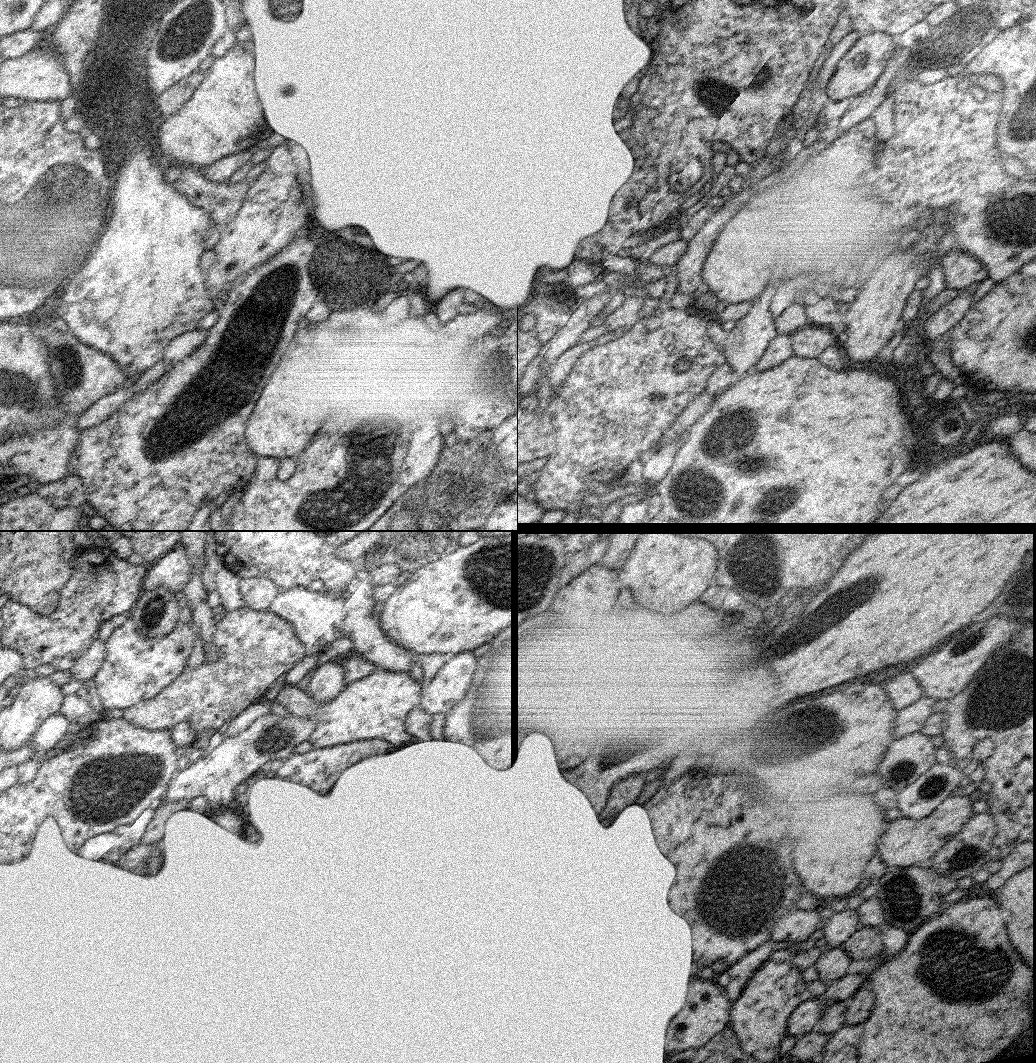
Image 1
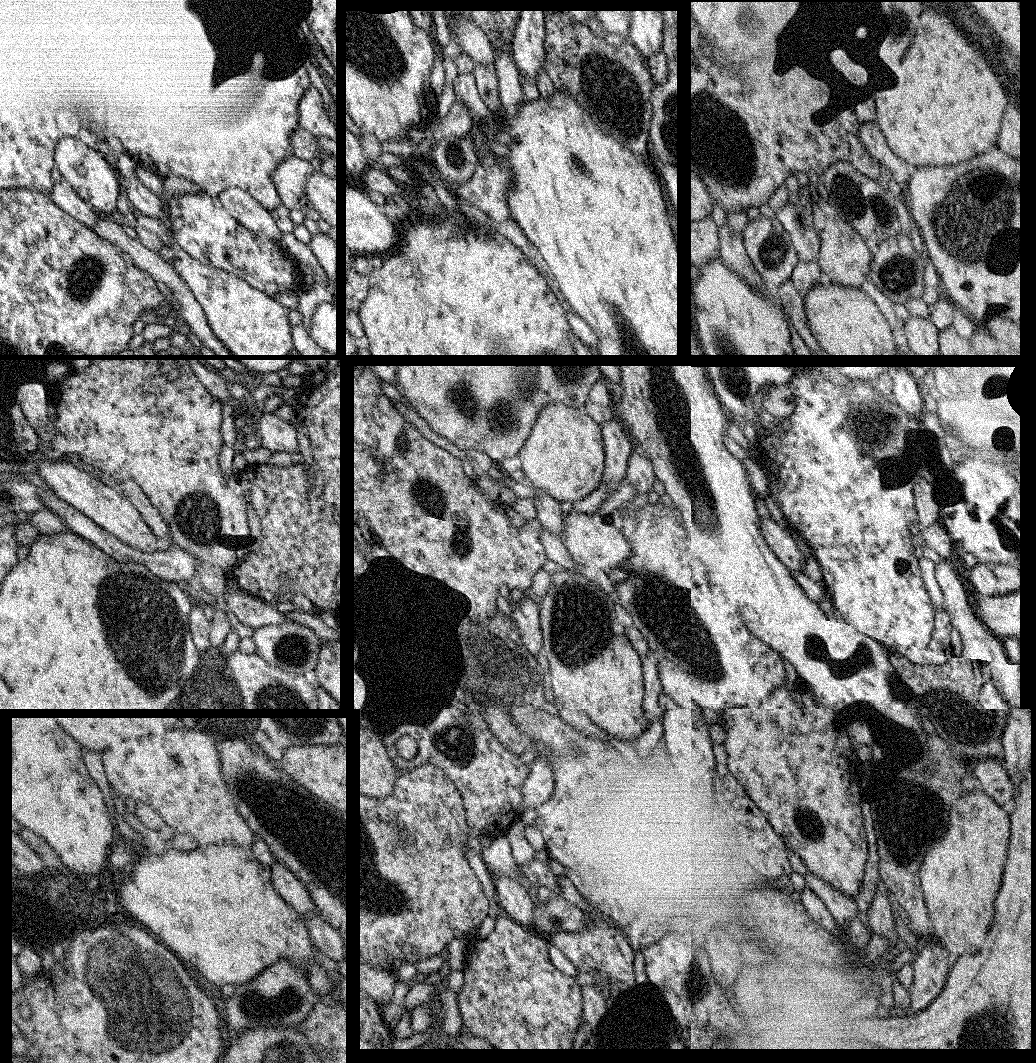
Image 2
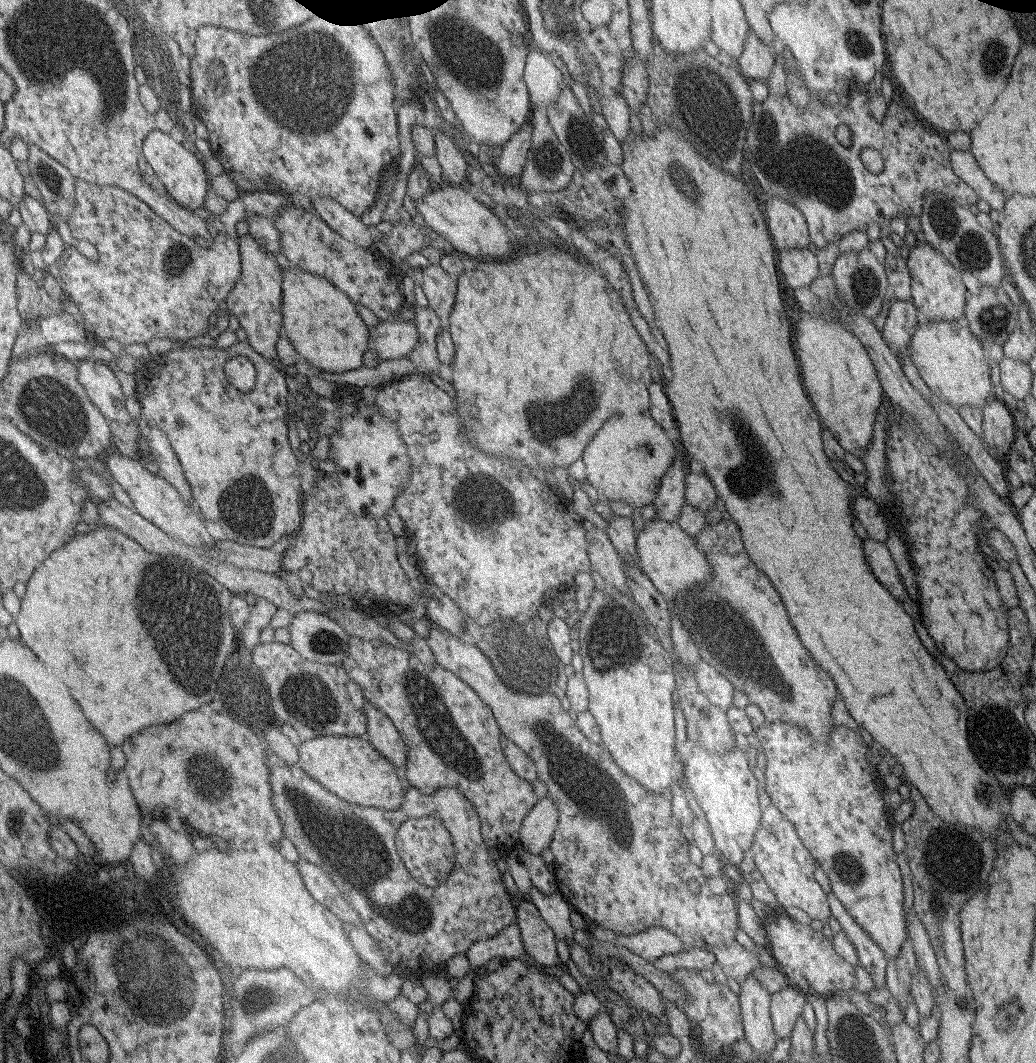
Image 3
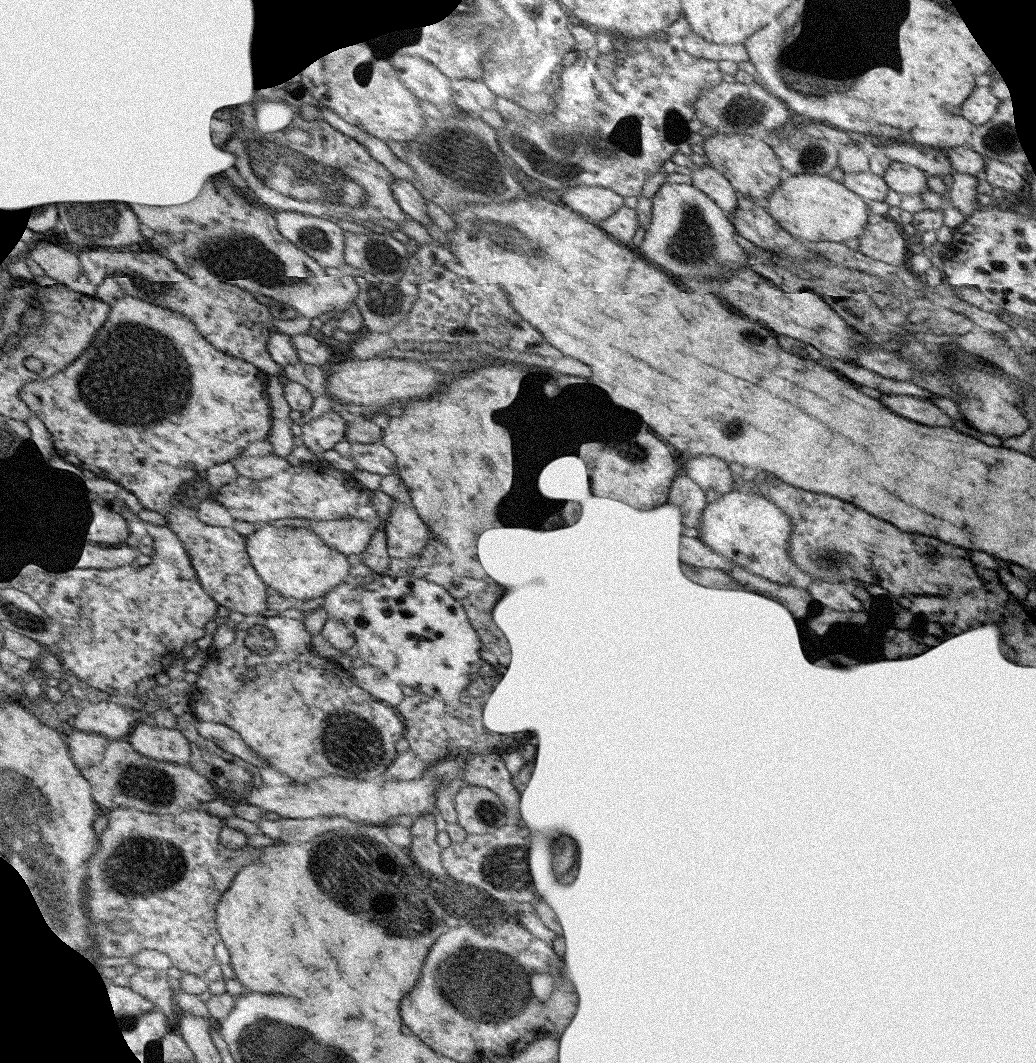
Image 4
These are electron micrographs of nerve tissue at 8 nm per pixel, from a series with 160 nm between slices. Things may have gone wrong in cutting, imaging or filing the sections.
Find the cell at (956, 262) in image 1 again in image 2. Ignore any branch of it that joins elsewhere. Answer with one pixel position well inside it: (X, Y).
(313, 118)

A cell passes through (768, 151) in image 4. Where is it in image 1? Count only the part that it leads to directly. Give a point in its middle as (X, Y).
(906, 843)

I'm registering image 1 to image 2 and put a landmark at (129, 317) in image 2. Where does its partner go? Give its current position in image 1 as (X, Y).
(726, 129)

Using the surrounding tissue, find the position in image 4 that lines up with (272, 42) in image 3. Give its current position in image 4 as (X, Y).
(90, 358)

